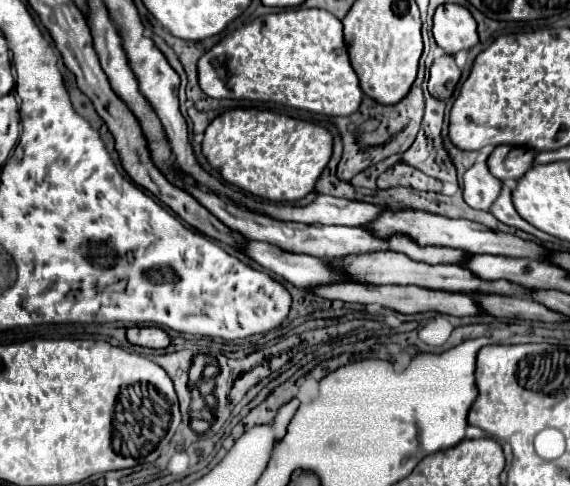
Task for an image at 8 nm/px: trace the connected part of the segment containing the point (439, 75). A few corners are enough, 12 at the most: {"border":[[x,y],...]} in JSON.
{"border":[[443,55],[429,71],[429,93],[449,99],[461,79],[455,59]]}

